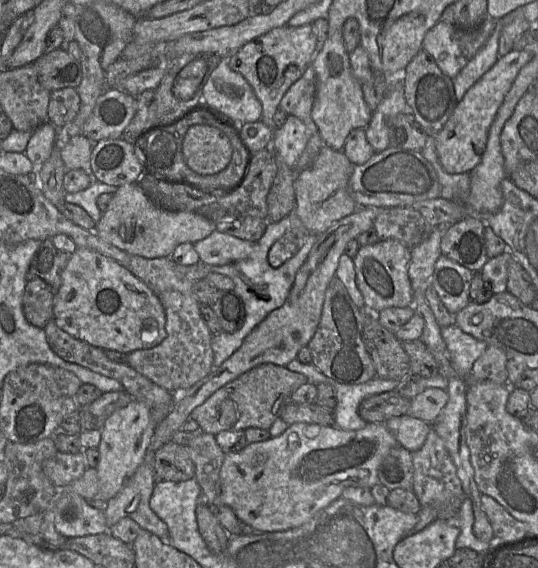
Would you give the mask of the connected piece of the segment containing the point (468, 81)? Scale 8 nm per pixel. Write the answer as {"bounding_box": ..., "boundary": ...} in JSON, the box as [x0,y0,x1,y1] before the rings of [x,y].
{"bounding_box":[451,25,500,101],"boundary":[[[500,25],[496,27],[485,45],[475,54],[466,66],[451,79],[457,101],[474,85],[497,61],[499,50]]]}

